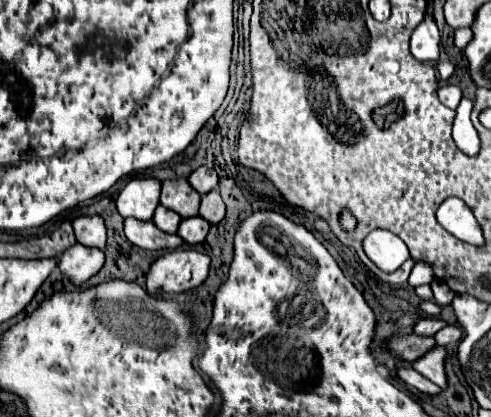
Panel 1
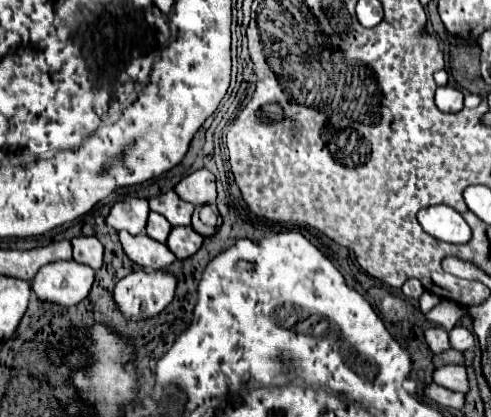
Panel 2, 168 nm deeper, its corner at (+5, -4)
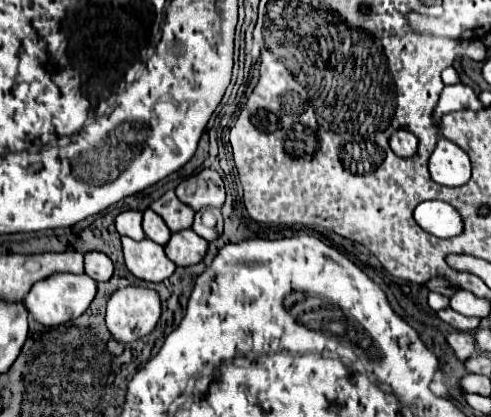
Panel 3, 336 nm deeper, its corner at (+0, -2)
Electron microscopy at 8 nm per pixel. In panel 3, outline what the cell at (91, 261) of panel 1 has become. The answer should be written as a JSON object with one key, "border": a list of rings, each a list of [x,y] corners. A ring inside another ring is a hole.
{"border":[[[54,274],[54,278],[46,278],[46,282],[34,284],[30,294],[24,298],[24,304],[36,322],[44,326],[56,326],[78,318],[90,306],[94,294],[96,282],[88,274]]]}

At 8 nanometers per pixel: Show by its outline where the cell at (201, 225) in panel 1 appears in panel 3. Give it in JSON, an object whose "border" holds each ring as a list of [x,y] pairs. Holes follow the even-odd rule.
{"border":[[[182,230],[172,234],[164,250],[166,256],[176,266],[190,266],[190,264],[198,264],[204,258],[208,250],[208,242],[204,238],[198,238],[198,234],[194,234],[192,230]]]}

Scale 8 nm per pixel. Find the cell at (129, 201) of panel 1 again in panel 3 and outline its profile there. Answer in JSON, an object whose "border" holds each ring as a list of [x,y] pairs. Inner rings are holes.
{"border":[[[126,210],[116,216],[116,230],[120,236],[130,236],[132,240],[142,240],[144,230],[142,230],[142,212],[140,210]]]}

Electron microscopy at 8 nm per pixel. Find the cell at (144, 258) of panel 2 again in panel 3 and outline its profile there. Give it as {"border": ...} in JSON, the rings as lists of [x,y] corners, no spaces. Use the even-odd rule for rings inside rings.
{"border":[[[122,236],[122,248],[124,248],[126,268],[140,280],[162,282],[170,278],[176,270],[174,262],[166,258],[164,246],[152,242],[150,238],[136,242],[132,238]]]}

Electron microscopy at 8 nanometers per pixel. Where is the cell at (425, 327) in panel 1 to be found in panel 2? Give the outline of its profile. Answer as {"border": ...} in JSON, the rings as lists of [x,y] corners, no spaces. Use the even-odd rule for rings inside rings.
{"border":[[[435,326],[435,328],[429,328],[425,332],[425,338],[427,338],[427,344],[429,348],[435,352],[435,354],[441,354],[445,350],[451,348],[451,342],[449,342],[449,332],[441,326]]]}

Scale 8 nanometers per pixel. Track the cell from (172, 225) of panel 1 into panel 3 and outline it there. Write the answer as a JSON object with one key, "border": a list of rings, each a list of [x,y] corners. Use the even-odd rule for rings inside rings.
{"border":[[[146,210],[144,212],[144,222],[142,222],[142,226],[144,226],[144,232],[146,232],[146,238],[150,238],[150,240],[154,240],[156,244],[166,244],[168,240],[170,240],[170,236],[172,236],[172,232],[170,232],[170,228],[166,226],[166,222],[154,212],[154,210]]]}

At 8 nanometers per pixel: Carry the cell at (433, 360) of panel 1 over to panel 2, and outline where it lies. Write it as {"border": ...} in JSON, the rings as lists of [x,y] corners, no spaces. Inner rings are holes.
{"border":[[[451,364],[441,366],[435,370],[433,380],[435,380],[435,384],[449,388],[453,392],[463,392],[463,394],[469,392],[469,380],[467,380],[465,366],[451,366]]]}

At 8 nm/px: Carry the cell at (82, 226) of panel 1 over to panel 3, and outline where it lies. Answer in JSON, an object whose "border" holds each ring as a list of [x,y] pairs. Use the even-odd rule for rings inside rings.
{"border":[[[86,252],[84,254],[84,272],[96,282],[108,280],[112,276],[114,264],[104,252]]]}

